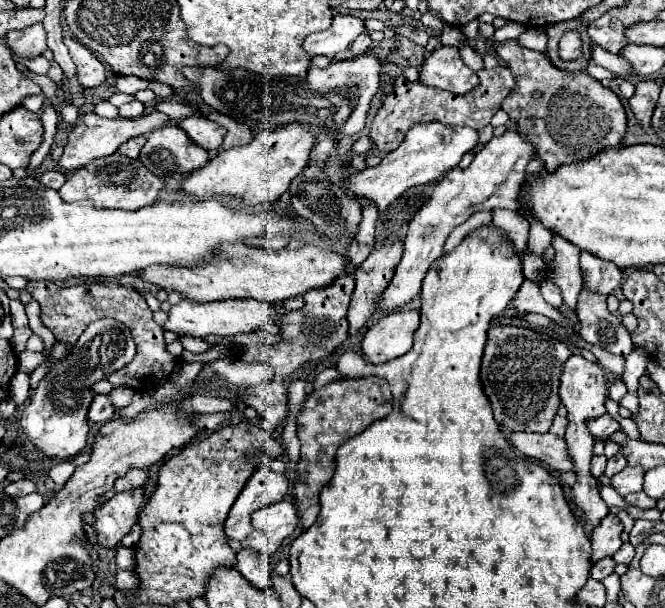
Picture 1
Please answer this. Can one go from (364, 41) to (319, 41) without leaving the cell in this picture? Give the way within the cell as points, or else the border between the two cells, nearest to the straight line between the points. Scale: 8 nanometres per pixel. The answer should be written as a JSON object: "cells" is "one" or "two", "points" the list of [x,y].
{"cells":"two","points":[[333,59],[336,54],[343,52],[352,42],[355,42],[358,36],[364,35],[367,32]]}

